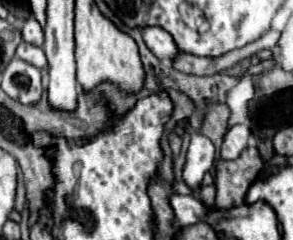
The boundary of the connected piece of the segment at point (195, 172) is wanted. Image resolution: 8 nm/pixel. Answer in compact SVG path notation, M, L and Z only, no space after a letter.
M194 133L190 141L190 149L186 153L186 165L184 165L184 181L192 187L198 189L202 183L204 173L212 167L214 163L214 145L208 137Z

